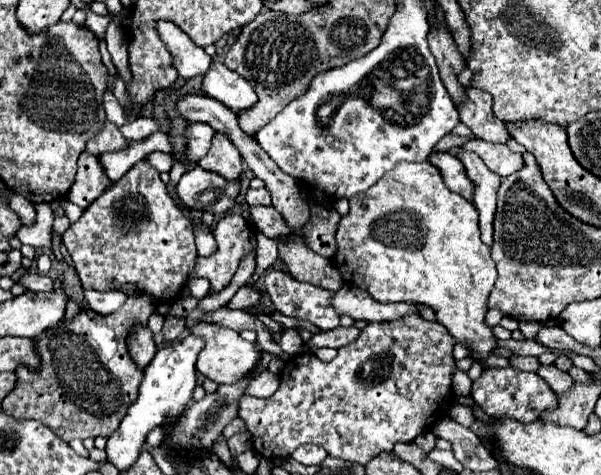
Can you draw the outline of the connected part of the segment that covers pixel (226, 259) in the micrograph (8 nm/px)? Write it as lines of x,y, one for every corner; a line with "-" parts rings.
225,214
215,230
213,230
213,236
217,240
217,250
207,256
207,258
197,258
197,264
195,264
195,272
191,272
193,276
203,276
211,282
211,288
209,288
209,294
217,294
221,292
223,288
227,288
231,284
231,278
233,274
237,272
241,260
251,254
255,248
257,248
257,238
255,238
255,230
253,226
241,216
241,214

